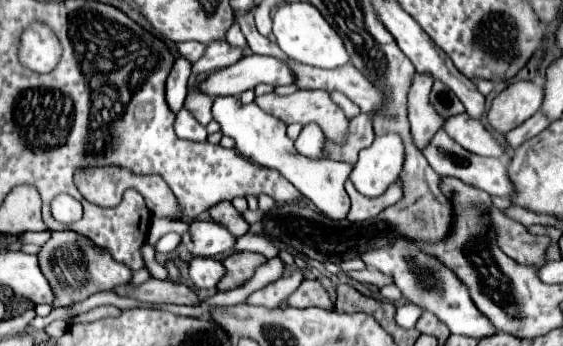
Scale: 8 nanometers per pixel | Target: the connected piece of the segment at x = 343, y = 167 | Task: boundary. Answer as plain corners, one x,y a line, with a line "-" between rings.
219,96
213,104
213,120
219,122
221,132
231,136
235,140
235,150
245,156
247,160
273,168
281,172
305,198
309,198
319,212
333,220
345,220
349,214
349,196
345,192
345,180
349,178
351,164
335,162
335,160
323,160
323,158
307,158
295,150
295,142
287,136
285,128
287,124
281,122
277,116
267,114
265,110
259,110
259,106
253,104
241,104
235,96

